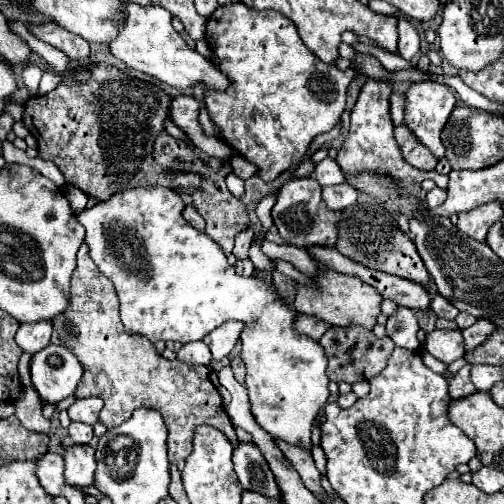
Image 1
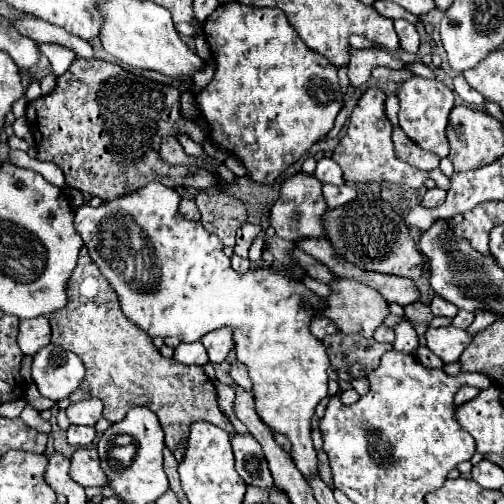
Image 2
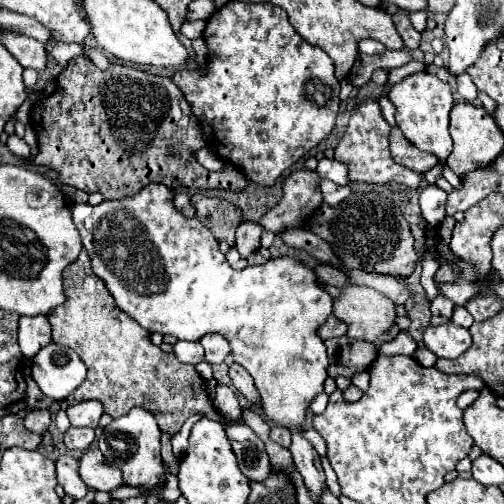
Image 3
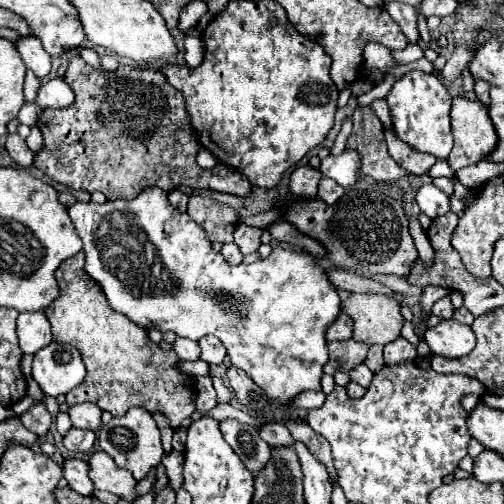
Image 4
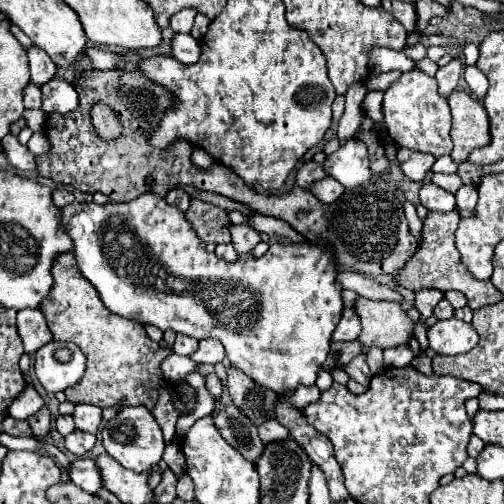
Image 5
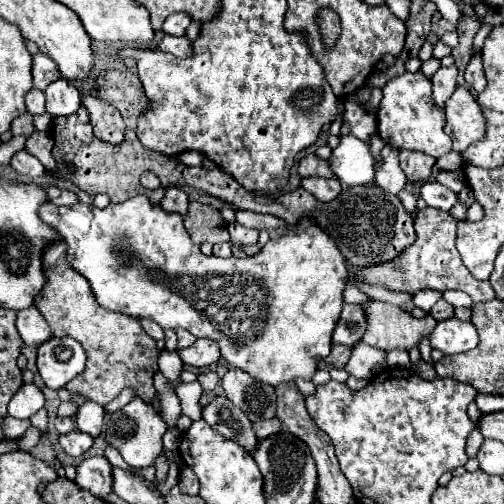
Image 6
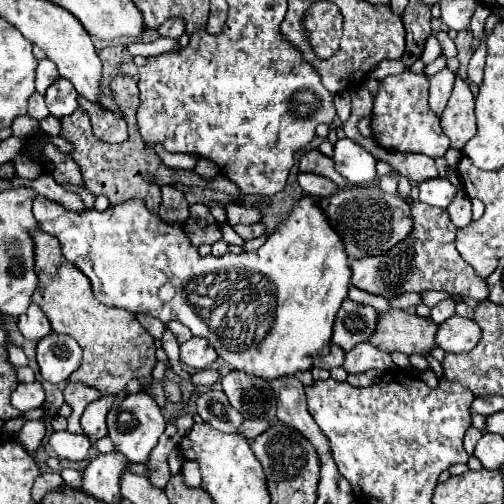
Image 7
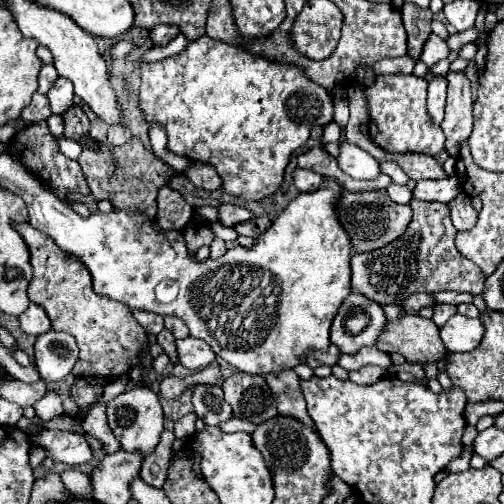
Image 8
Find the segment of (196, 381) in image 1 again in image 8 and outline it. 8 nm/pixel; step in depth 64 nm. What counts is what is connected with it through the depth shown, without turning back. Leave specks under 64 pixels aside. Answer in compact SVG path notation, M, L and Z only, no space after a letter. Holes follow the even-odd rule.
M18 224L16 230L22 234L30 248L30 264L34 268L32 284L28 286L30 302L42 306L52 322L54 330L68 332L76 338L80 358L72 374L76 378L106 378L110 382L130 374L132 368L152 368L152 356L148 352L148 334L136 324L130 308L104 300L92 292L92 280L84 264L74 256L60 252L56 242L42 232L36 232L30 224Z

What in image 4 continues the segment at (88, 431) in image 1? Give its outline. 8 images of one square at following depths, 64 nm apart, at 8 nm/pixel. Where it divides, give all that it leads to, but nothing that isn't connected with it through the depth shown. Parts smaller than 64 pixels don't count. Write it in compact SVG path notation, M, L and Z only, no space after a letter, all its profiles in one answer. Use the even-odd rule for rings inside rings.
M70 428L64 436L64 446L70 452L90 452L94 446L96 434L92 430L80 430L80 428Z

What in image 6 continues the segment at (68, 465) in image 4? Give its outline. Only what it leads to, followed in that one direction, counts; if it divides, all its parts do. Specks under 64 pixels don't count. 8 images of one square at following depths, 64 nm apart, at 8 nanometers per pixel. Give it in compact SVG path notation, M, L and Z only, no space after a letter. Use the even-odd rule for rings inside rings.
M104 456L86 458L76 466L74 482L94 496L106 498L112 492L112 464Z

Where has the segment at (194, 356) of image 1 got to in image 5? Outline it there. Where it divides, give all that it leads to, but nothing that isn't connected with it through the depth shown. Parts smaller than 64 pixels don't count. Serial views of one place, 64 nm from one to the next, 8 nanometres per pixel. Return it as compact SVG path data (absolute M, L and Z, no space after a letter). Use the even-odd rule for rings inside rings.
M178 336L176 342L174 342L174 346L172 346L172 350L174 350L174 354L178 354L178 356L190 356L190 352L194 354L196 346L198 346L198 342L192 340L190 336Z

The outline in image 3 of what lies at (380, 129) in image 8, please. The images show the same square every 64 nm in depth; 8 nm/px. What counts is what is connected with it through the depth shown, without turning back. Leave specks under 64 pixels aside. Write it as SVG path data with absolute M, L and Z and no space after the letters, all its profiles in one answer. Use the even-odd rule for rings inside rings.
M416 72L412 76L406 76L402 82L394 84L388 98L396 106L396 124L402 130L402 134L416 148L432 152L444 162L452 152L452 138L448 134L448 114L454 106L454 98L450 86L436 78L434 74Z

